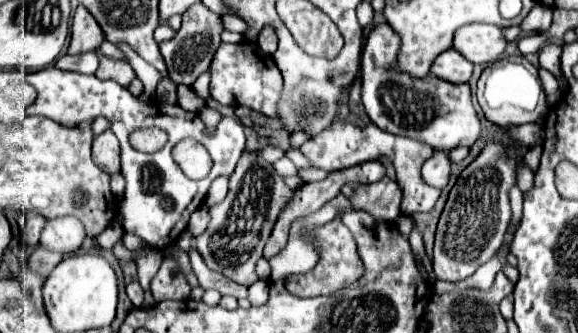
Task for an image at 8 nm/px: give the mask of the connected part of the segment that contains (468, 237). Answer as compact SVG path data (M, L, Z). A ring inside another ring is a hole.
M489 143L479 157L463 169L455 187L449 193L447 205L441 213L435 249L433 249L433 271L437 279L461 281L475 273L493 253L501 247L509 219L509 189L515 185L515 155L511 147Z

